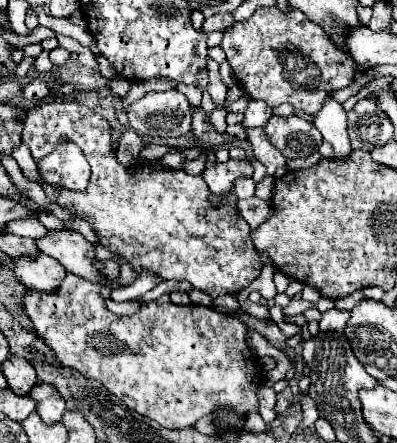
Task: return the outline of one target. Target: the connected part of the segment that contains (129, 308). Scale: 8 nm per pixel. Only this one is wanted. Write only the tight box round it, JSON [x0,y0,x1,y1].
[106,298,142,316]

